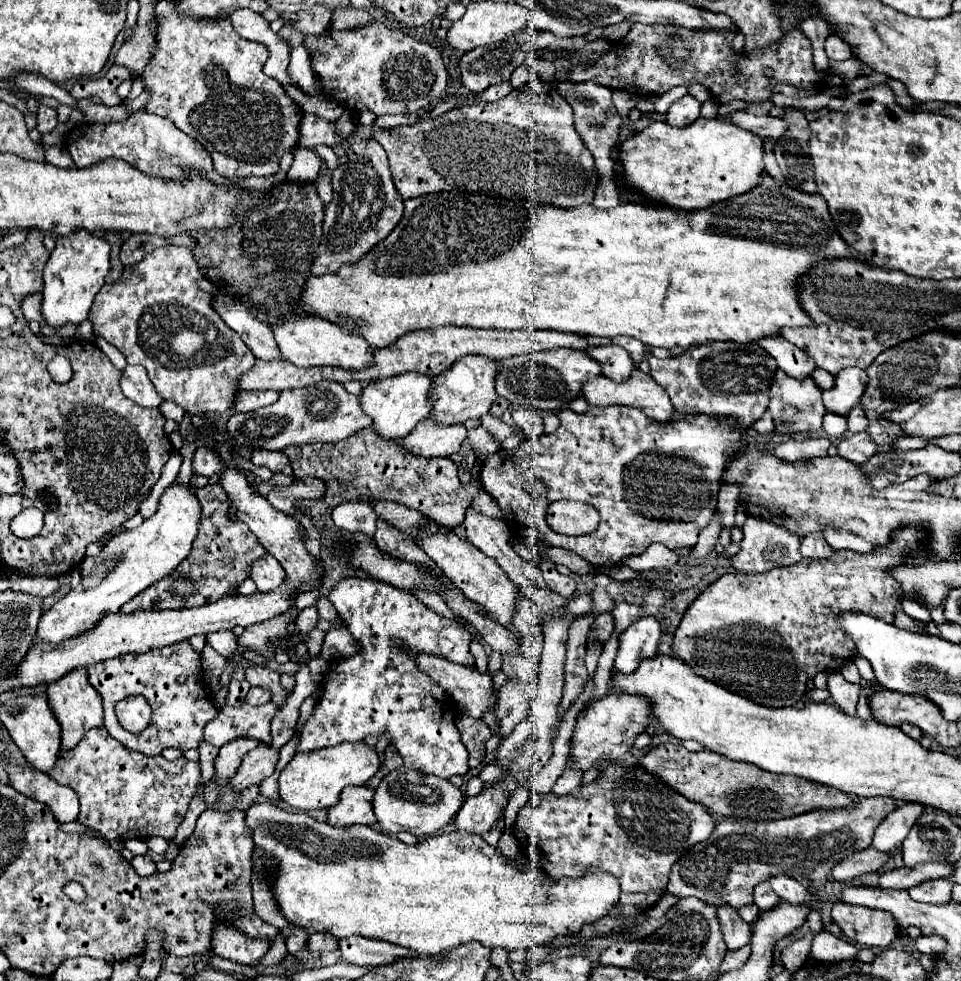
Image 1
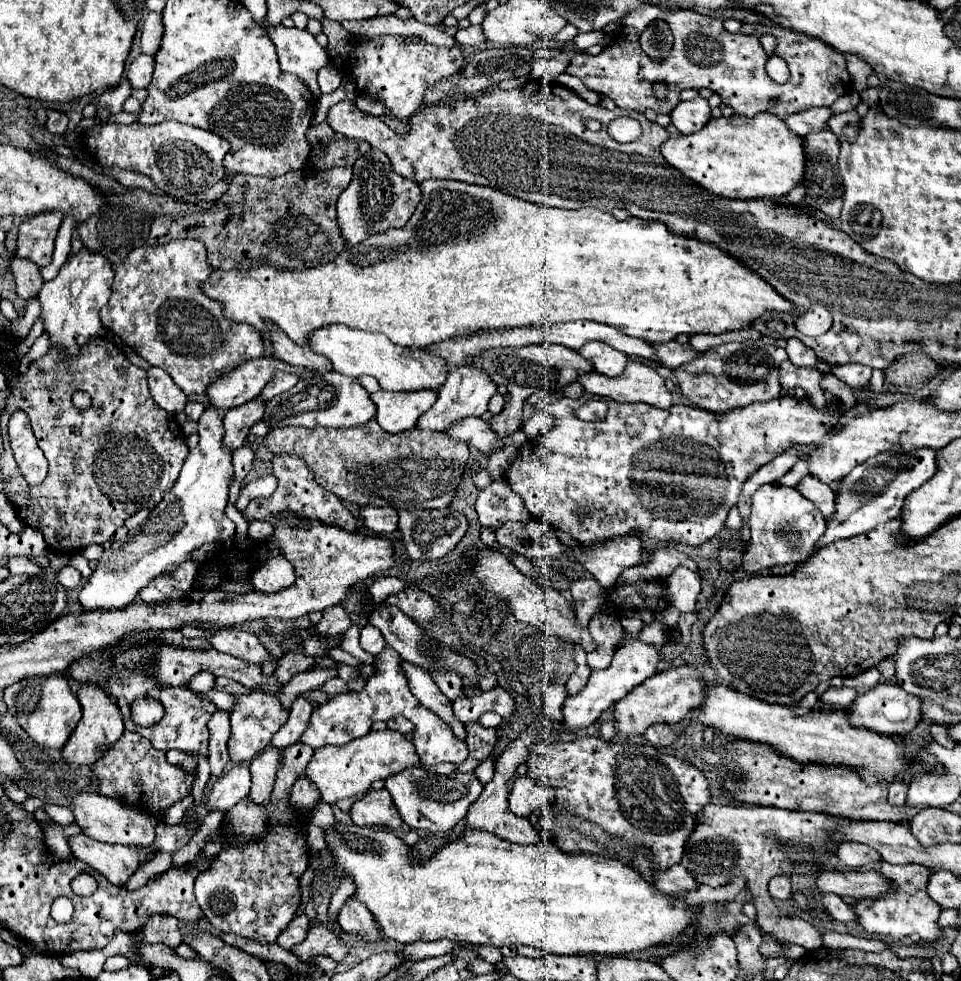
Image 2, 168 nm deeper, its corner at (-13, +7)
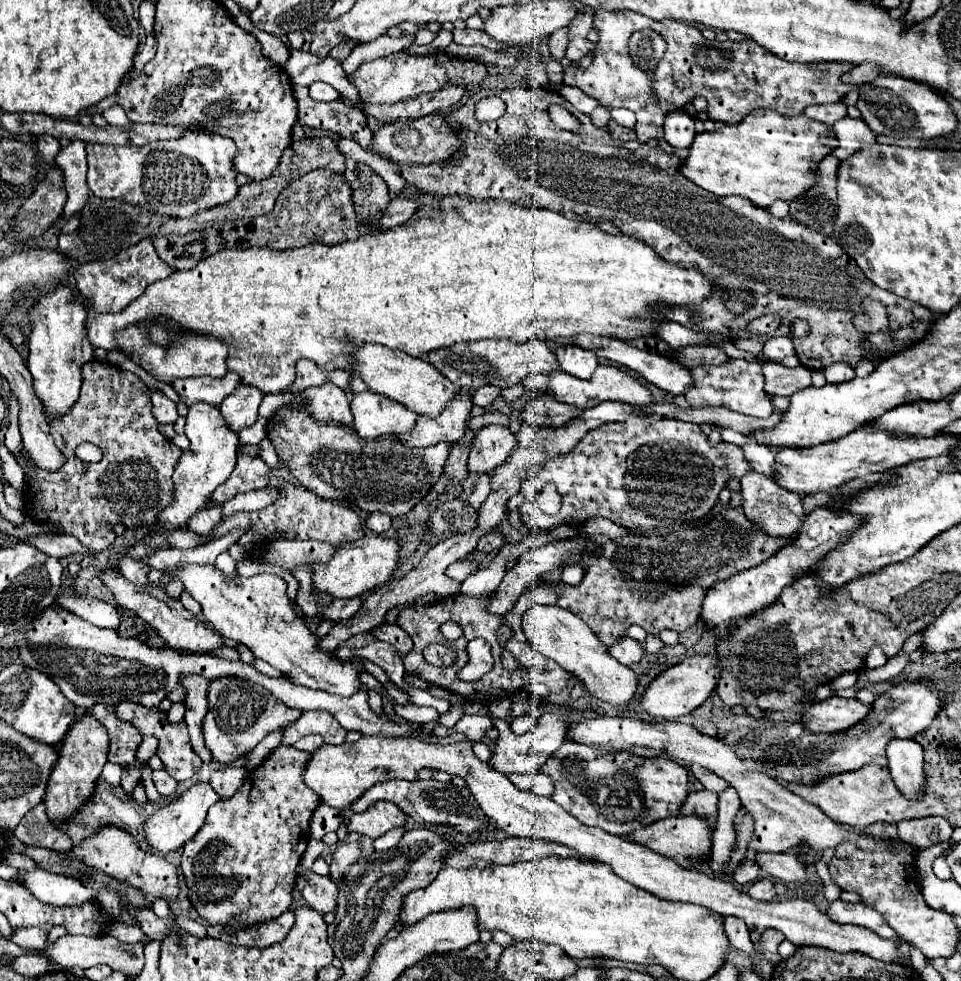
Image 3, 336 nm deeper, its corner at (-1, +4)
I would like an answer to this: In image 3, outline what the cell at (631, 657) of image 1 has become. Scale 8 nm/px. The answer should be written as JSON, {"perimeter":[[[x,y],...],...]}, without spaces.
{"perimeter":[[[487,713],[487,715],[493,721],[493,725],[499,729],[499,741],[497,741],[497,747],[495,747],[495,751],[493,751],[491,759],[489,759],[489,765],[495,771],[503,773],[503,775],[511,775],[511,773],[537,773],[541,769],[541,765],[545,763],[545,759],[549,755],[553,755],[561,747],[561,741],[565,739],[567,727],[565,727],[565,723],[563,723],[559,713],[551,713],[551,715],[543,713],[537,719],[535,727],[529,733],[525,733],[525,735],[511,733],[507,721],[503,721],[499,717],[493,717],[491,713]]]}

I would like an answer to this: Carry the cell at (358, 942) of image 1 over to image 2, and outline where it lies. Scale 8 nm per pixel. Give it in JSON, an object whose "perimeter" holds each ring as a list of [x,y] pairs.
{"perimeter":[[[353,896],[345,902],[345,906],[339,912],[339,924],[343,932],[359,936],[365,942],[377,942],[377,940],[387,940],[383,932],[379,930],[375,918],[369,914],[369,910],[355,900]]]}

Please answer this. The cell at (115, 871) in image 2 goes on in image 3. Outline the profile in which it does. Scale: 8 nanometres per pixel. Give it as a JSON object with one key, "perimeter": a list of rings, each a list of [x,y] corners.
{"perimeter":[[[43,803],[33,807],[33,811],[29,811],[25,815],[25,819],[21,819],[21,823],[15,827],[13,833],[25,845],[51,847],[51,849],[59,849],[59,851],[65,851],[65,849],[73,847],[71,837],[49,823]]]}

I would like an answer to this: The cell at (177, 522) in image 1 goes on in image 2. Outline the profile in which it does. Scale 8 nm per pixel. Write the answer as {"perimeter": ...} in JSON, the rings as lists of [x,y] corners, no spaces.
{"perimeter":[[[207,408],[199,418],[199,436],[199,446],[189,450],[175,486],[163,496],[161,504],[151,510],[145,524],[129,530],[125,540],[113,540],[111,546],[105,548],[103,556],[97,560],[97,568],[79,592],[83,610],[125,608],[133,604],[135,596],[149,580],[175,572],[203,544],[225,542],[233,536],[235,524],[225,514],[233,466],[231,452],[221,442],[223,420],[215,408]]]}

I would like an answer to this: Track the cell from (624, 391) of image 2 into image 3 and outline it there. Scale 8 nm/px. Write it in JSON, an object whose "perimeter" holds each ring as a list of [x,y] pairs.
{"perimeter":[[[599,365],[597,371],[593,373],[593,377],[587,381],[567,375],[563,371],[553,371],[553,375],[549,375],[549,393],[557,401],[579,407],[579,409],[589,409],[603,401],[621,401],[621,403],[633,403],[633,405],[649,405],[653,401],[653,395],[649,393],[649,389],[645,385],[641,385],[637,379],[629,377],[625,371],[621,371],[617,367],[609,367],[609,365]]]}

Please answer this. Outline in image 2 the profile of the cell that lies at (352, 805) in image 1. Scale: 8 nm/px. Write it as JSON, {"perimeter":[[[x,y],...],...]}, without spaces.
{"perimeter":[[[369,790],[361,800],[357,800],[349,816],[359,826],[387,826],[387,828],[399,828],[403,824],[389,792],[383,790]]]}

